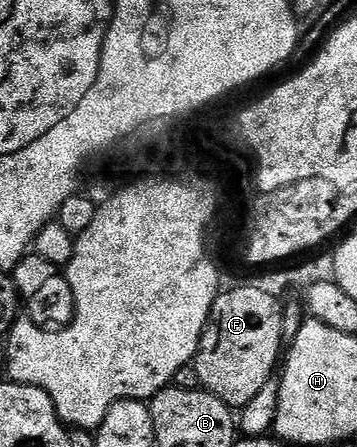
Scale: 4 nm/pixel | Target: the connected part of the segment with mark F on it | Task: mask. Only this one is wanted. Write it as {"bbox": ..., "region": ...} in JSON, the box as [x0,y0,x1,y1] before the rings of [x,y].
{"bbox":[193,284,285,408],"region":[[[237,284],[232,291],[220,293],[215,299],[209,320],[203,329],[199,347],[195,353],[193,363],[199,384],[208,394],[217,396],[226,406],[232,408],[245,407],[262,386],[269,384],[271,378],[276,377],[277,367],[281,362],[281,355],[285,350],[285,339],[281,320],[284,307],[280,299],[261,292],[250,284]]]}

